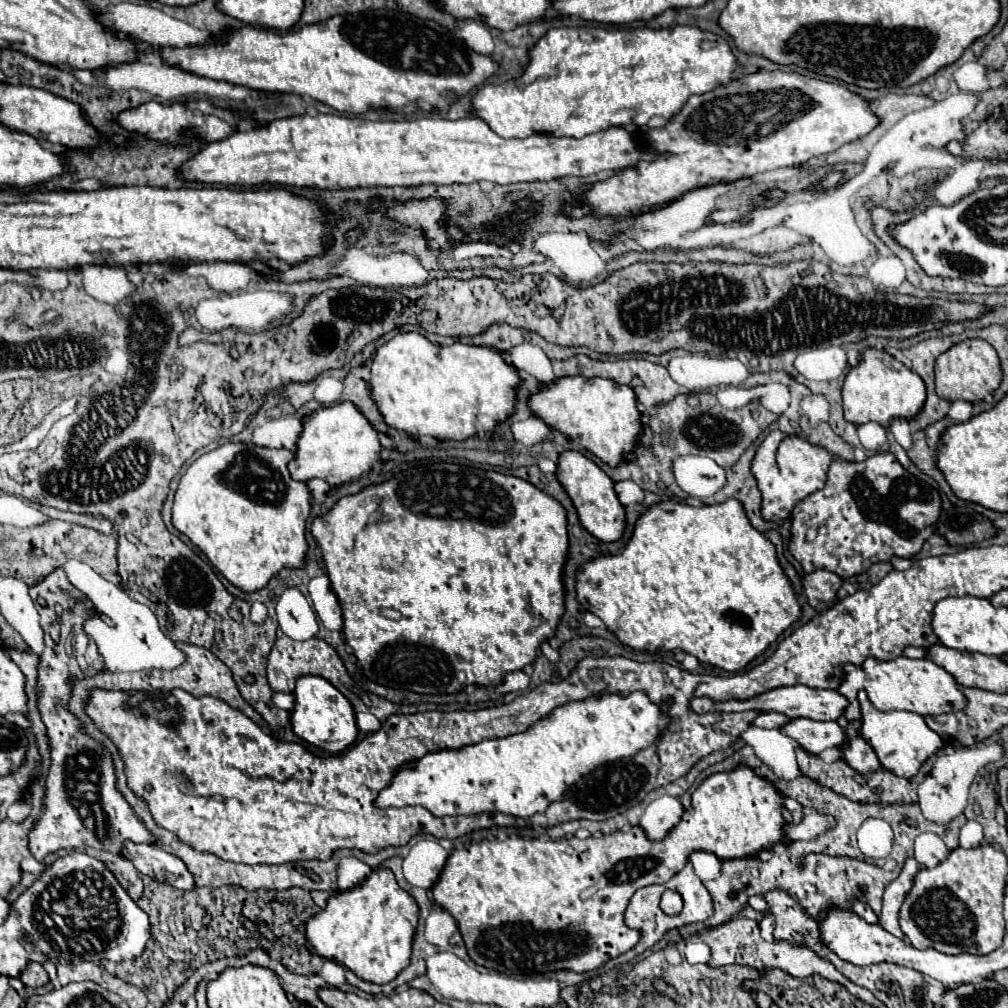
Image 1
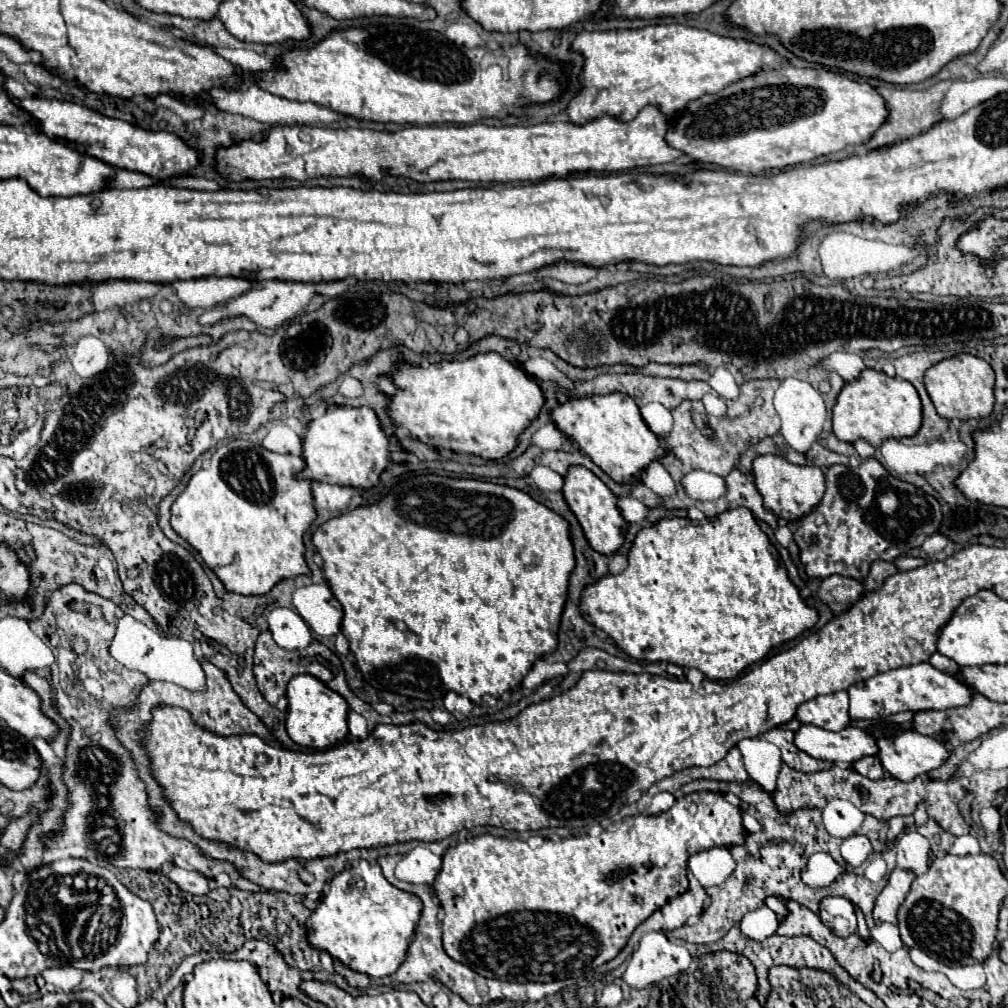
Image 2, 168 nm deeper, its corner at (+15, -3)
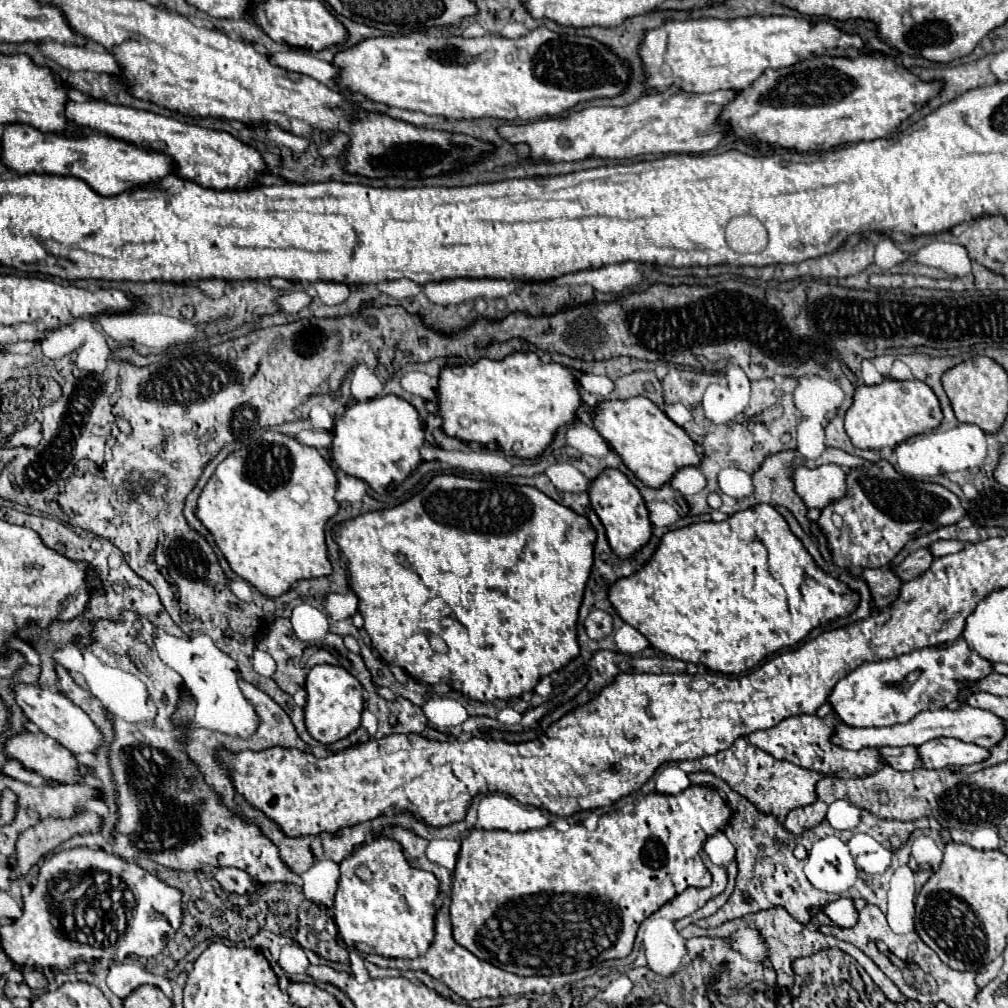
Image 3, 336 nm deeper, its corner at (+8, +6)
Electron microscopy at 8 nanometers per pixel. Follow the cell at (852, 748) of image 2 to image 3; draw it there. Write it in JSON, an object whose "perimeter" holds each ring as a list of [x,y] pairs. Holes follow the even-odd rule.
{"perimeter":[[[963,704],[957,710],[939,708],[939,710],[923,710],[915,718],[911,718],[905,724],[893,724],[893,726],[869,726],[869,728],[851,728],[847,724],[837,724],[835,732],[831,736],[831,742],[835,746],[841,746],[845,750],[861,750],[861,748],[881,748],[881,746],[919,746],[931,738],[939,736],[951,736],[959,738],[963,742],[973,742],[977,746],[989,748],[997,744],[1007,730],[1007,724],[1003,724],[995,714],[983,712],[979,708],[971,708],[969,704]]]}

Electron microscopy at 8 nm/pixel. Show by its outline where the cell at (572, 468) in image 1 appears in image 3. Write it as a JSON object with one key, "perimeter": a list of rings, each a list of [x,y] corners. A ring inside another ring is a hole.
{"perimeter":[[[605,468],[589,486],[589,500],[599,516],[601,524],[605,526],[605,534],[609,540],[609,546],[617,556],[631,556],[635,554],[651,536],[651,522],[649,512],[645,508],[645,502],[639,494],[639,490],[627,480],[625,474],[613,468]]]}

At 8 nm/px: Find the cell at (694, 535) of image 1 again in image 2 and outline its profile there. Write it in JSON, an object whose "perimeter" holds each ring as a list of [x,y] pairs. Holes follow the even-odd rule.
{"perimeter":[[[746,507],[730,509],[704,521],[662,519],[658,525],[642,529],[628,555],[628,569],[588,585],[582,591],[580,611],[588,623],[608,633],[630,657],[696,667],[714,681],[734,679],[748,665],[764,659],[770,649],[796,639],[818,621],[818,611],[808,607],[780,563],[778,551]]]}

